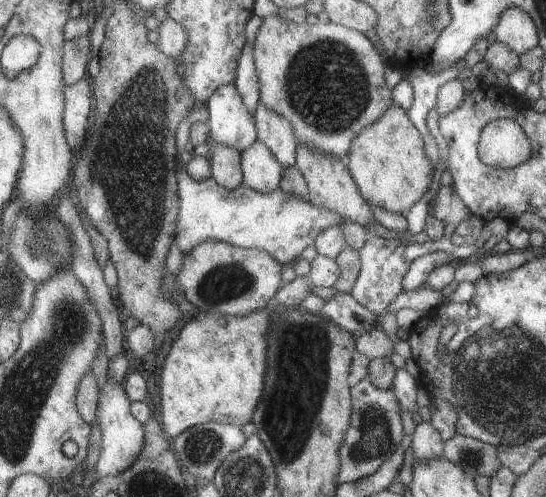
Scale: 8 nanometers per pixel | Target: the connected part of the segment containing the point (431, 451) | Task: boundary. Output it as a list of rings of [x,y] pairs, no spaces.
[[[430,421],[418,423],[413,437],[411,447],[414,451],[414,460],[418,463],[432,461],[444,455],[445,442]]]

